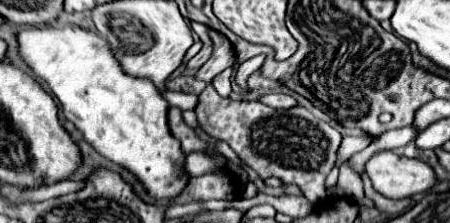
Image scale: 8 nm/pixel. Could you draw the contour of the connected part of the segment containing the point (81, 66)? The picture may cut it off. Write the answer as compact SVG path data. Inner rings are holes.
M75 25L25 29L19 33L19 47L25 63L33 69L37 77L41 77L49 85L51 93L59 99L65 117L73 121L73 125L83 133L83 139L99 155L131 171L141 181L151 199L173 201L185 191L191 177L183 169L185 153L169 129L169 103L149 79L125 75L103 37Z

